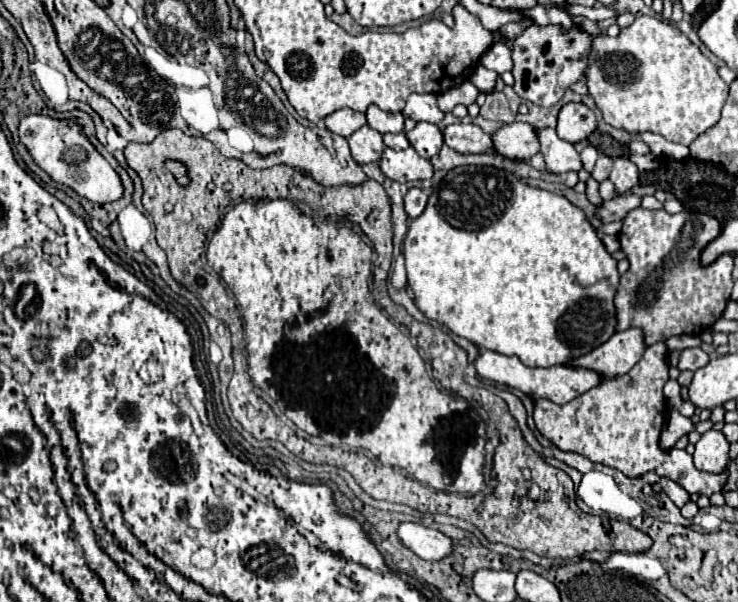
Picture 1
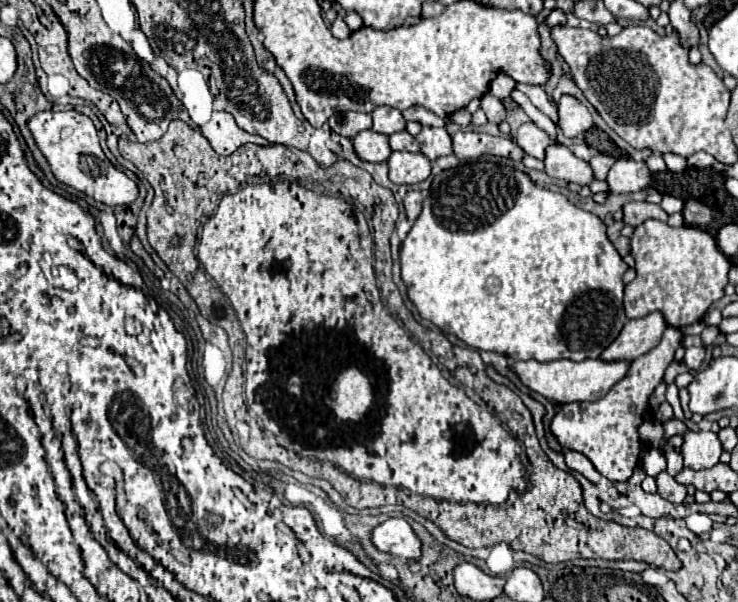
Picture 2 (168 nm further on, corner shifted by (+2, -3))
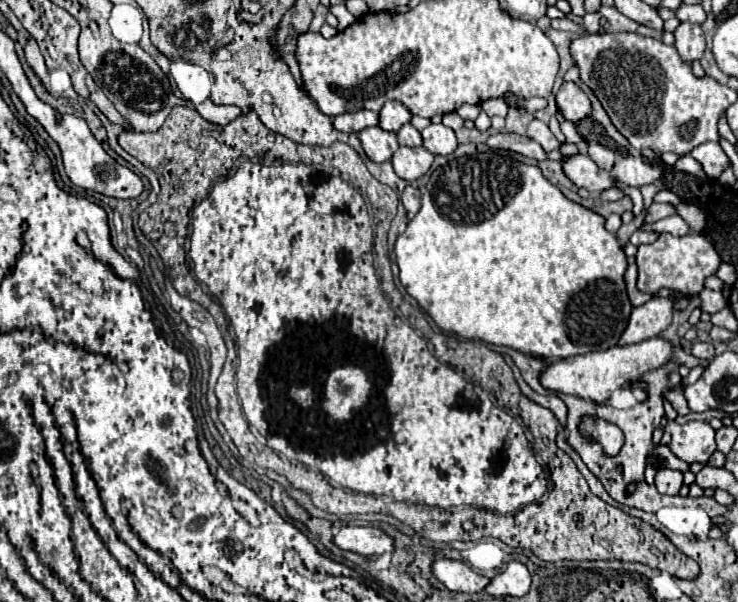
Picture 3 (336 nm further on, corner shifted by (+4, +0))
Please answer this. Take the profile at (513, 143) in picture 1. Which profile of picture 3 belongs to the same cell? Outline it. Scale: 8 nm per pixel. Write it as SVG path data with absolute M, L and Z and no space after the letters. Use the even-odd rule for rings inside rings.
M533 119L533 121L529 123L527 137L535 139L547 153L553 151L553 149L559 149L559 147L561 147L561 143L555 139L555 135L549 131L549 127L547 127L543 121L539 121L539 119Z

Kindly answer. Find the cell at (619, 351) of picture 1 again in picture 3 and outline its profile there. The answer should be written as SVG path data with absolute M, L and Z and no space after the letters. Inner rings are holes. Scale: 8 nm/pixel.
M653 297L645 305L635 307L629 317L627 329L621 335L619 345L631 345L651 337L659 337L661 331L665 331L671 325L671 315L673 315L673 301L663 297Z

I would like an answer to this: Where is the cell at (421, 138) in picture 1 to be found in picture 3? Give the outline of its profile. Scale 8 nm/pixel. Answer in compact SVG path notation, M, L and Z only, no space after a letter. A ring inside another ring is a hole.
M431 123L421 131L421 135L423 135L423 145L433 155L449 155L457 149L457 137L453 129L445 127L443 123L437 123L437 125Z

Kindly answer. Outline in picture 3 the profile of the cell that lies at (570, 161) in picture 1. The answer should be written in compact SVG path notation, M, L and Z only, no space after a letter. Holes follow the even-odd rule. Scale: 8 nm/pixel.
M575 155L563 163L565 175L577 185L585 187L593 197L599 197L605 189L613 187L609 171L597 167L597 163L587 155Z

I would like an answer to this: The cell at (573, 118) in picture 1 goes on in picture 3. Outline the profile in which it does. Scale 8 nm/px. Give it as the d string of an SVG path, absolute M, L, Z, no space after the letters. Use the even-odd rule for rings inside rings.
M563 83L555 95L559 111L565 115L567 121L581 121L591 113L591 101L575 83Z

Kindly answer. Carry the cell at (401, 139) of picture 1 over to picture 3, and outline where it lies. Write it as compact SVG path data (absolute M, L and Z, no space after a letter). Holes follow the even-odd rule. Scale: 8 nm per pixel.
M411 123L403 125L399 129L397 137L399 137L399 145L407 145L407 147L419 147L421 145L421 133Z

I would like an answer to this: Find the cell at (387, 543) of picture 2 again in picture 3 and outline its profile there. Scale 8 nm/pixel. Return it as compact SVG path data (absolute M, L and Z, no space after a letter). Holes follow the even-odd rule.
M341 527L337 535L333 535L333 543L343 551L353 551L363 557L393 551L389 535L375 527Z

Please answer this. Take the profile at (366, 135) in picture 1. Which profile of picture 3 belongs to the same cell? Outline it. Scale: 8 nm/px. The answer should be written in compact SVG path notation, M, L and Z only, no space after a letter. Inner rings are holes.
M367 127L359 133L359 139L363 143L363 149L367 157L375 163L391 161L393 153L397 151L397 135L383 131L381 127Z

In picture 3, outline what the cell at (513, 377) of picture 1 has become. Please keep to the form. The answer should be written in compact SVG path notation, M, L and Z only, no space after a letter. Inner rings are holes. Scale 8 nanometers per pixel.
M655 337L655 339L647 339L641 343L633 343L633 345L617 345L617 347L609 347L603 351L593 351L587 355L575 355L571 359L555 361L541 375L541 383L543 383L543 387L557 391L557 393L569 393L569 395L577 395L577 397L591 399L597 403L605 403L615 389L621 389L625 383L637 379L639 375L643 375L647 371L663 367L665 363L677 363L677 365L685 365L689 369L693 369L697 365L703 365L705 368L709 365L708 360L693 357L681 345L673 345L667 339Z

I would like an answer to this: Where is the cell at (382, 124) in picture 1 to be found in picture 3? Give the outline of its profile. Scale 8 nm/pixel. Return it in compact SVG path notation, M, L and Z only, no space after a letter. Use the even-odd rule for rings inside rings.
M389 101L383 105L379 113L379 127L383 131L399 131L405 123L409 123L413 113L401 101Z

